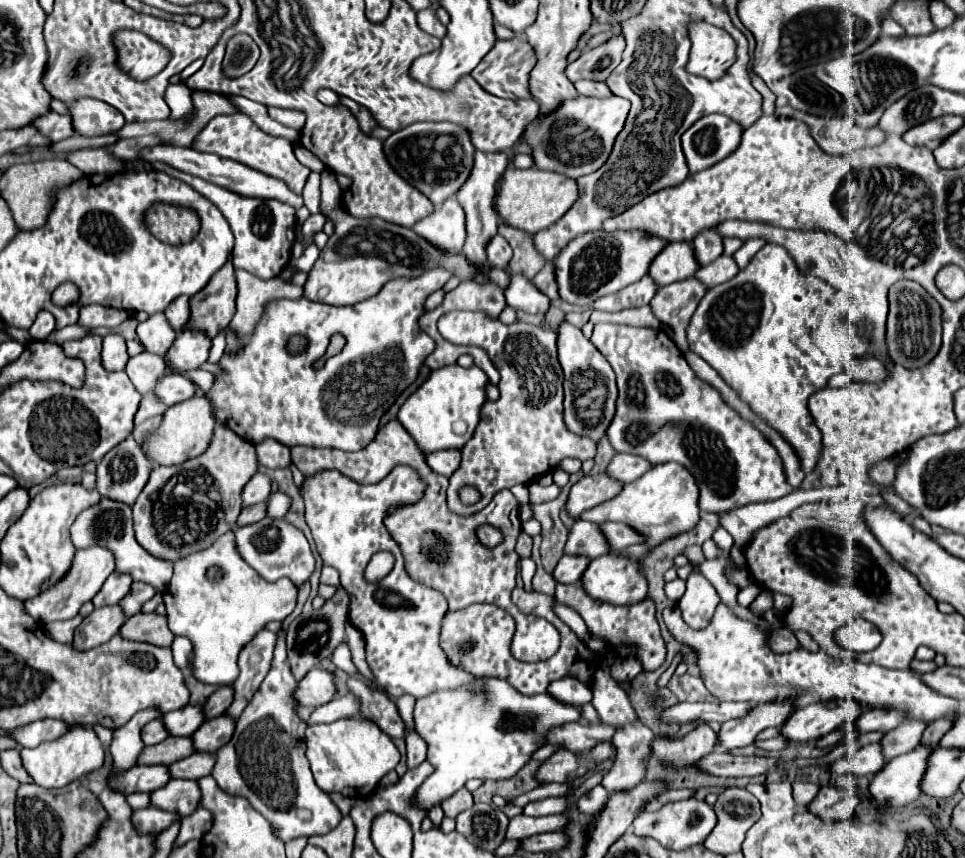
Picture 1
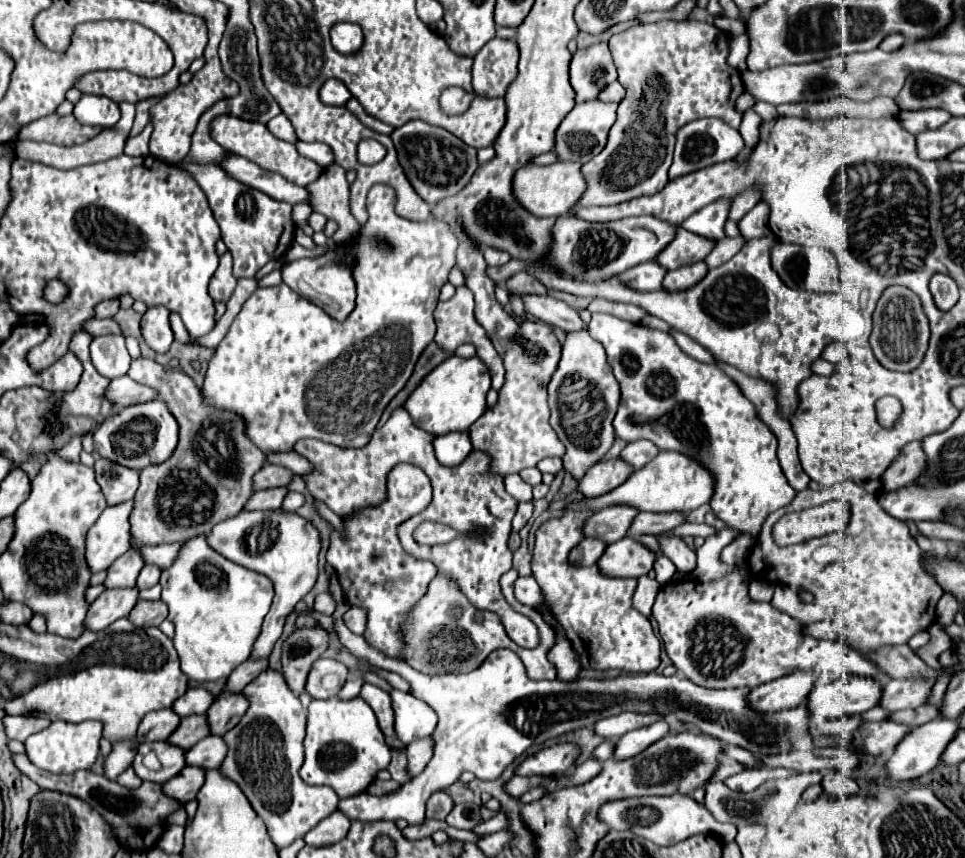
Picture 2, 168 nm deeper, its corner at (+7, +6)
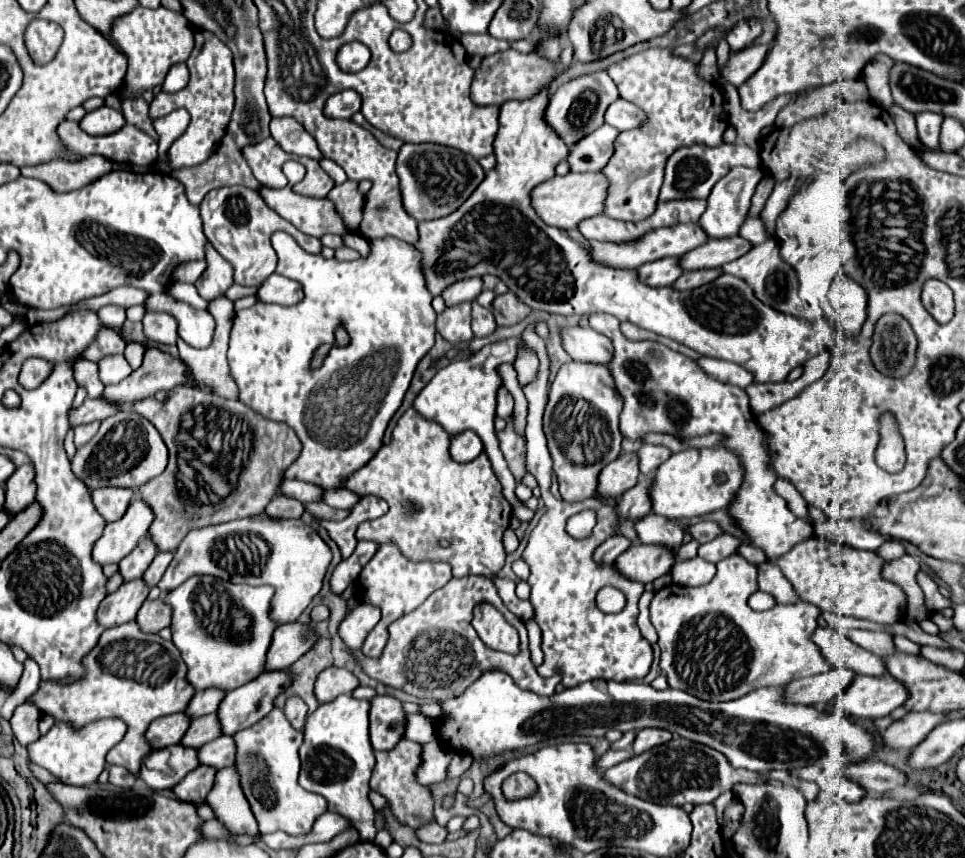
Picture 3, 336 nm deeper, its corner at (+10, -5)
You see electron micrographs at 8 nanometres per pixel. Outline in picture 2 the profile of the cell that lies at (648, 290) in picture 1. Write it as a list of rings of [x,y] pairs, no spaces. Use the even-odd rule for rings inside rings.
[[[647,261],[647,263],[641,263],[641,265],[633,267],[633,269],[627,269],[619,277],[631,289],[637,289],[637,291],[645,293],[645,291],[661,289],[661,281],[663,281],[665,273],[667,271],[661,265],[657,265],[657,261]]]

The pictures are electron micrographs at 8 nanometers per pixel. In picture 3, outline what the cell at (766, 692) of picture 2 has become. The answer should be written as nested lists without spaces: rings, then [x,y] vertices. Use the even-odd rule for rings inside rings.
[[[832,668],[824,674],[816,674],[810,678],[794,680],[786,686],[786,700],[794,704],[812,704],[812,706],[826,706],[828,702],[836,700],[842,690],[852,684],[854,672],[848,668]]]

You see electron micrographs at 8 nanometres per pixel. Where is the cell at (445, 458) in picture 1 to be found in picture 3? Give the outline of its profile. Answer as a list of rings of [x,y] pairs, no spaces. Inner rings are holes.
[[[460,432],[458,436],[452,436],[450,454],[456,462],[470,462],[482,452],[482,440],[476,432]]]

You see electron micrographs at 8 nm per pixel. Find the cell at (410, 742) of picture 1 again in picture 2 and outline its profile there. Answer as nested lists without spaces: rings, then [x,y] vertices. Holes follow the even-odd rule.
[[[393,689],[389,695],[395,711],[395,733],[405,747],[415,739],[423,739],[433,733],[437,715],[427,703],[397,689]]]

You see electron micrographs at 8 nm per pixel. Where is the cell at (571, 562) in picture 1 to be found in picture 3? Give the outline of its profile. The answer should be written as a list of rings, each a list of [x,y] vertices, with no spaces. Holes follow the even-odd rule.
[[[616,534],[612,538],[608,538],[596,552],[594,552],[594,560],[598,562],[606,562],[606,564],[612,564],[624,550],[628,550],[632,546],[632,542],[622,536],[622,534]]]

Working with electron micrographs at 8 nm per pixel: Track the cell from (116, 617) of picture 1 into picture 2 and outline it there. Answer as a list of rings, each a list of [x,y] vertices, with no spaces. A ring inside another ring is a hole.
[[[137,587],[133,589],[105,589],[91,605],[85,617],[89,631],[101,631],[113,621],[127,617],[137,603]]]

